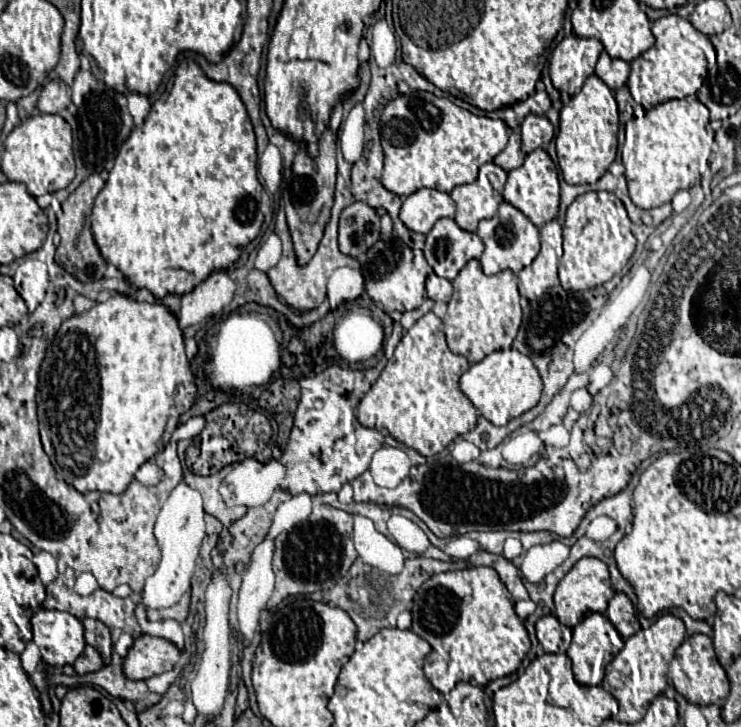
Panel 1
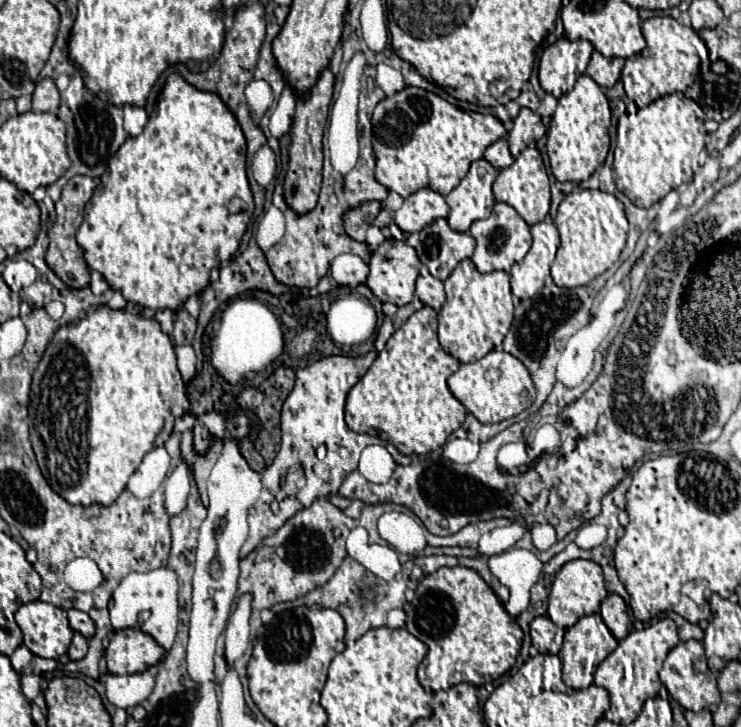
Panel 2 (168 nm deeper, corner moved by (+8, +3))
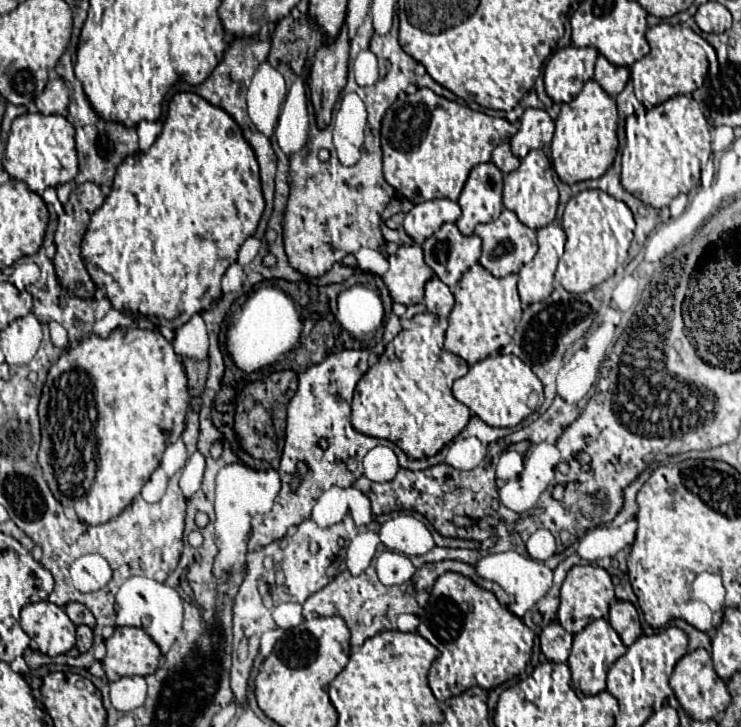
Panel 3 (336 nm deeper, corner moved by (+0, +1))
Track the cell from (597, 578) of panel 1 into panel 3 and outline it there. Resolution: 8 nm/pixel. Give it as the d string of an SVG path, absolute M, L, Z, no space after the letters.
M576 565L568 571L562 591L560 591L560 607L558 621L568 633L580 633L588 623L600 617L608 617L610 601L614 599L614 585L610 575L596 565Z

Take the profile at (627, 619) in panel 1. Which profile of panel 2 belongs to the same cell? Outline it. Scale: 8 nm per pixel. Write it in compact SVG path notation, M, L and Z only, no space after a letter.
M608 595L606 601L602 601L602 619L606 621L608 629L612 635L620 641L630 633L630 617L628 617L628 607L622 597L618 595Z

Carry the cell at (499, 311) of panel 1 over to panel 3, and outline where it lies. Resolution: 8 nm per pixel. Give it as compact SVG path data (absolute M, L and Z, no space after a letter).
M480 263L470 267L470 271L462 275L458 285L452 287L456 305L448 317L444 349L462 357L468 365L474 365L494 355L496 351L504 349L512 341L516 325L520 323L520 317L522 317L516 281L518 281L518 275L506 275L498 279L490 275Z

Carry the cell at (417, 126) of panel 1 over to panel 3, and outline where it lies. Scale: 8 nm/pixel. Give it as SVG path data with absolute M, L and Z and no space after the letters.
M416 89L416 93L404 93L398 97L382 119L382 153L384 153L384 179L396 189L398 195L410 203L422 203L436 197L456 201L470 169L478 163L488 163L494 147L502 143L502 135L494 127L494 119L482 111L474 111L456 101L438 97L430 89Z

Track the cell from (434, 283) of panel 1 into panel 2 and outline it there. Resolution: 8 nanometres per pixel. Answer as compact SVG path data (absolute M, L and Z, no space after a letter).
M426 267L420 269L420 277L418 277L418 281L416 281L416 295L418 295L418 299L420 299L424 305L432 307L434 311L438 311L438 309L444 305L444 301L446 301L442 281L434 279L434 277L428 273Z

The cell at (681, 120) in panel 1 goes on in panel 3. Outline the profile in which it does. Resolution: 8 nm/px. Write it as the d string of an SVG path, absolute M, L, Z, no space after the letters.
M629 80L616 98L619 121L624 125L617 129L622 152L622 187L650 207L666 207L676 195L700 185L701 165L712 155L711 124L701 105L690 95L672 97L650 110L634 96Z

